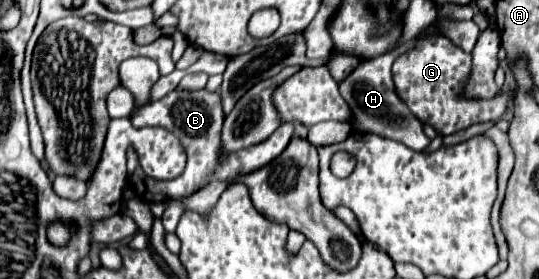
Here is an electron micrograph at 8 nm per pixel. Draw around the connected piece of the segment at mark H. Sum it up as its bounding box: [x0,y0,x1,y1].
[339,40,429,152]

